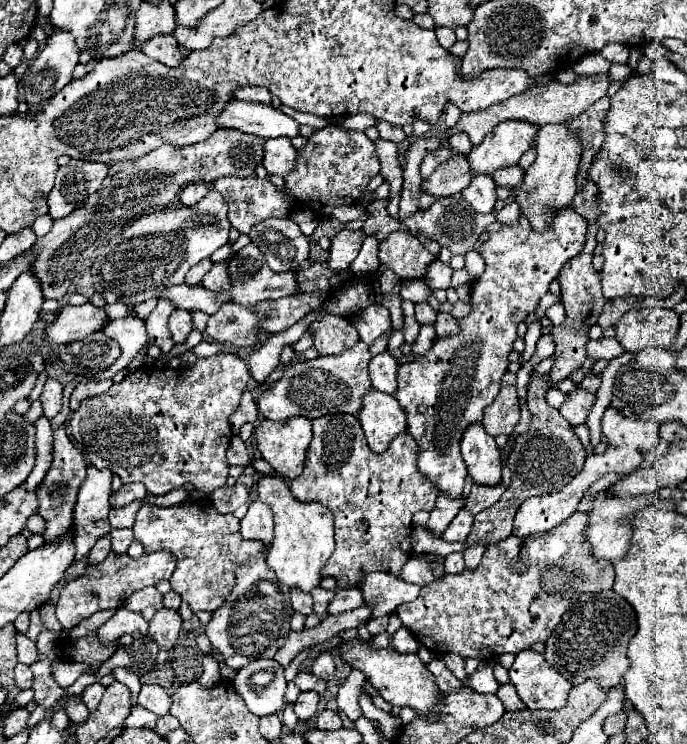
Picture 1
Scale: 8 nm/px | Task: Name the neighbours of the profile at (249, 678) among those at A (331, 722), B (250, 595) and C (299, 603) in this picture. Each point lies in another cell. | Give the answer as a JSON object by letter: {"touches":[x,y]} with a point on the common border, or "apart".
{"A":"apart","B":{"touches":[254,660]},"C":"apart"}

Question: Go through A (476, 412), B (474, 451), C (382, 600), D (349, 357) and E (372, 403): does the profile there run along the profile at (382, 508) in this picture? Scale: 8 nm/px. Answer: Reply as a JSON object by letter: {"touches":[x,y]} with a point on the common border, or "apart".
{"A":{"touches":[417,465]},"B":"apart","C":{"touches":[375,571]},"D":{"touches":[335,413]},"E":{"touches":[366,438]}}

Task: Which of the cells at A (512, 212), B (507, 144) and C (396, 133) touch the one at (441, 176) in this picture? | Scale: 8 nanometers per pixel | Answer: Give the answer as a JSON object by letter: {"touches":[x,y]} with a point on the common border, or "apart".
{"A":"apart","B":{"touches":[467,165]},"C":"apart"}

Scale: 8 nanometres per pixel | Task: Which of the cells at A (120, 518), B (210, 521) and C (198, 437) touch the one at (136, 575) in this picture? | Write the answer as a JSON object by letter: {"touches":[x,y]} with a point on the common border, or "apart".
{"A":"apart","B":{"touches":[171,554]},"C":"apart"}

